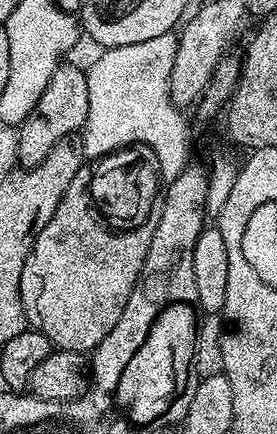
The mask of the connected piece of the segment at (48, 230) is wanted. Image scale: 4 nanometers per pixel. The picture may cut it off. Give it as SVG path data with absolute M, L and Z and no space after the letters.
M64 203L53 211L53 219L41 227L41 235L33 243L29 259L25 259L25 271L21 271L21 303L25 307L30 328L44 333L55 349L64 349L84 355L90 354L117 327L129 295L139 281L145 267L145 255L149 255L149 243L153 243L155 224L161 220L161 204L156 203L149 219L141 227L116 231L97 216L90 204Z

